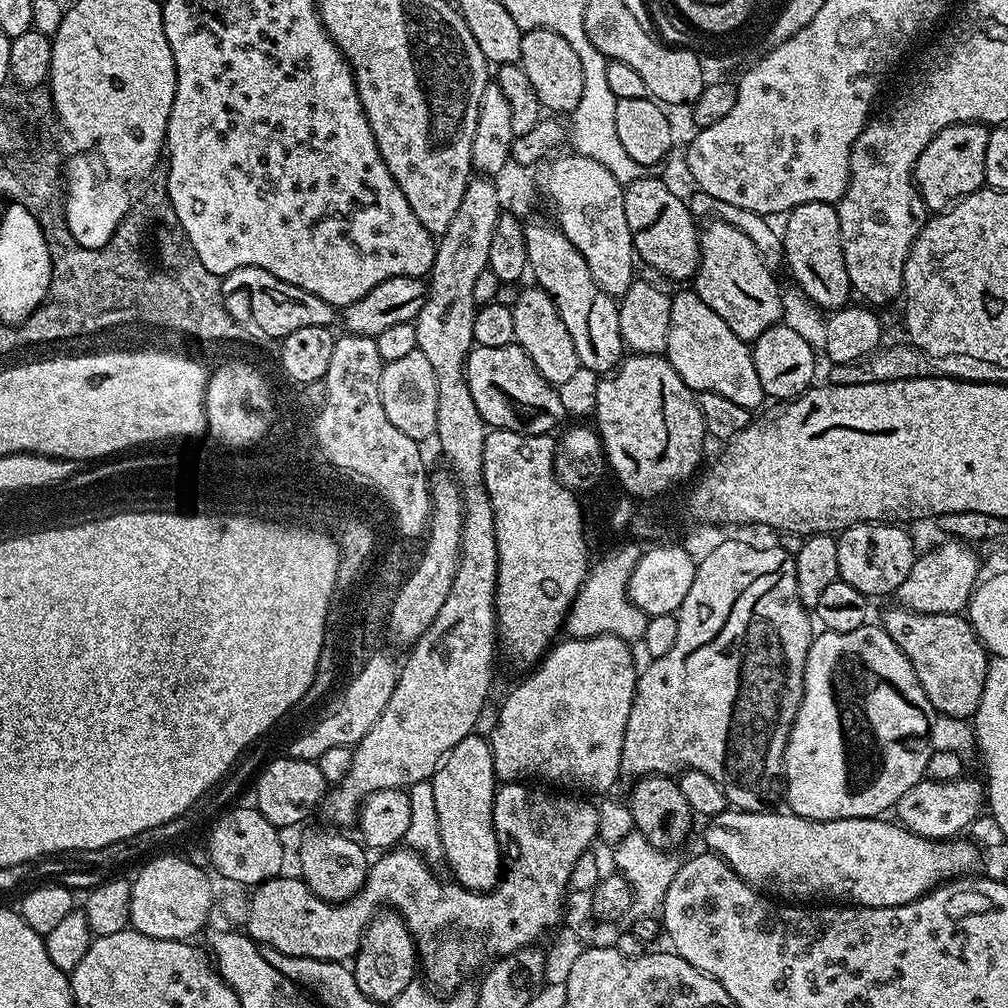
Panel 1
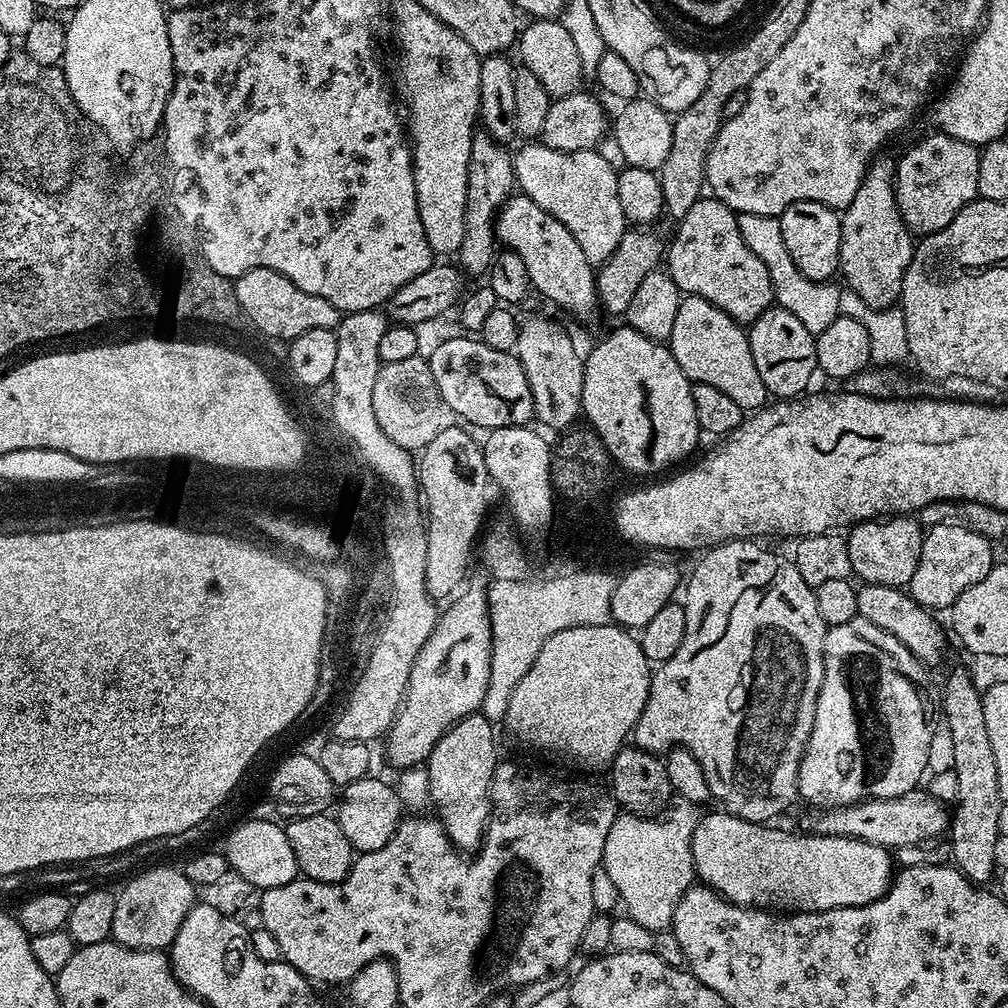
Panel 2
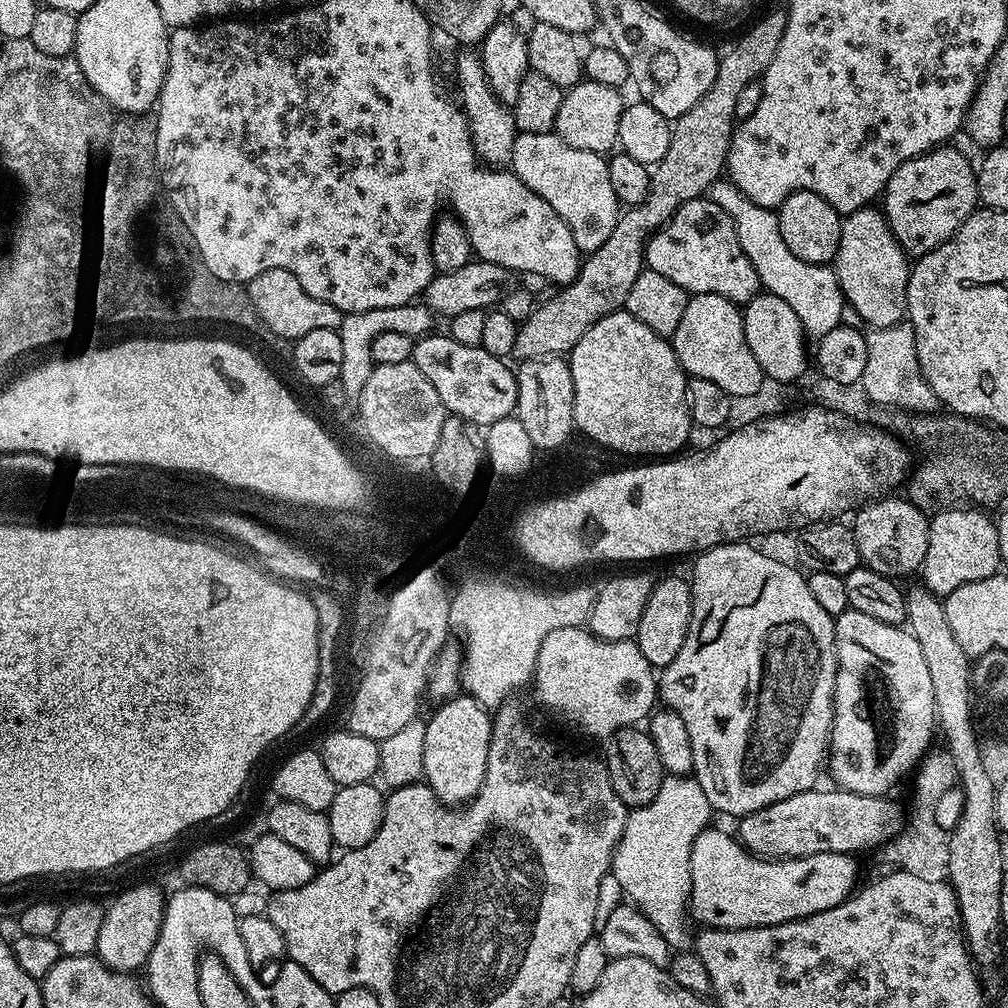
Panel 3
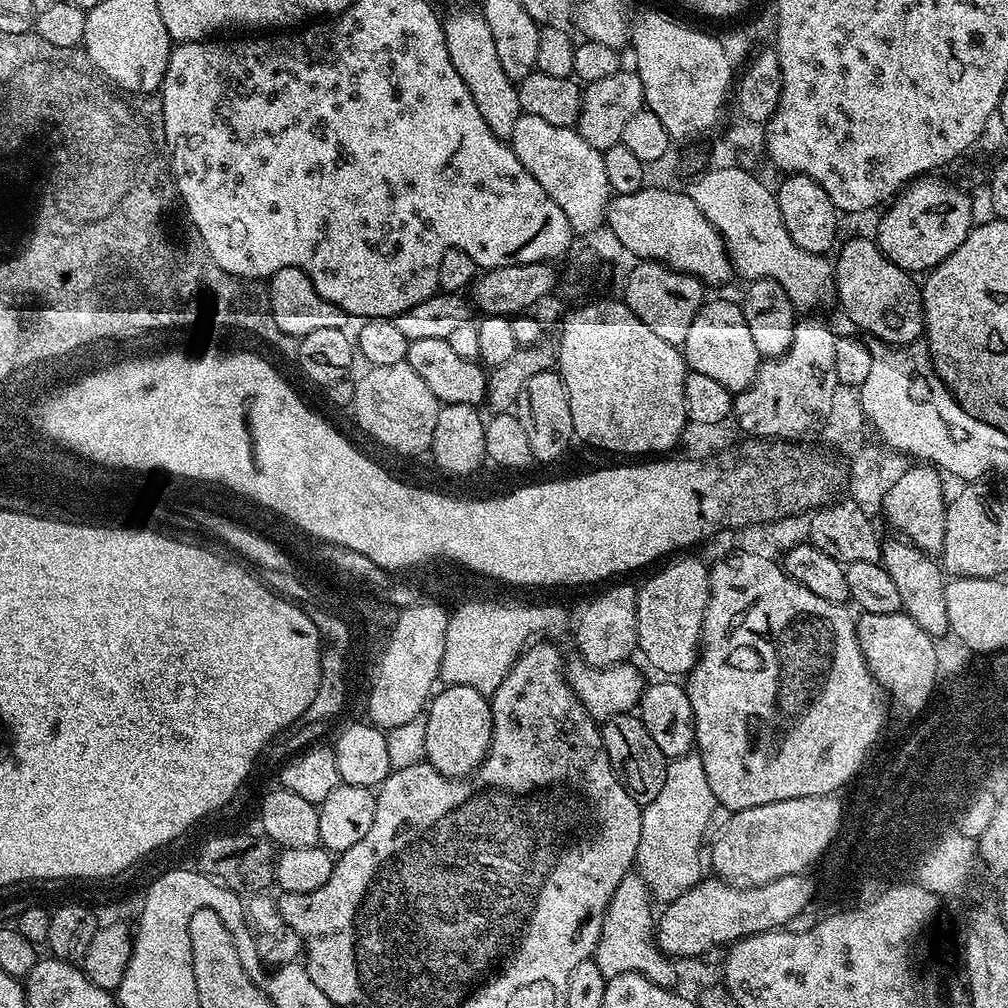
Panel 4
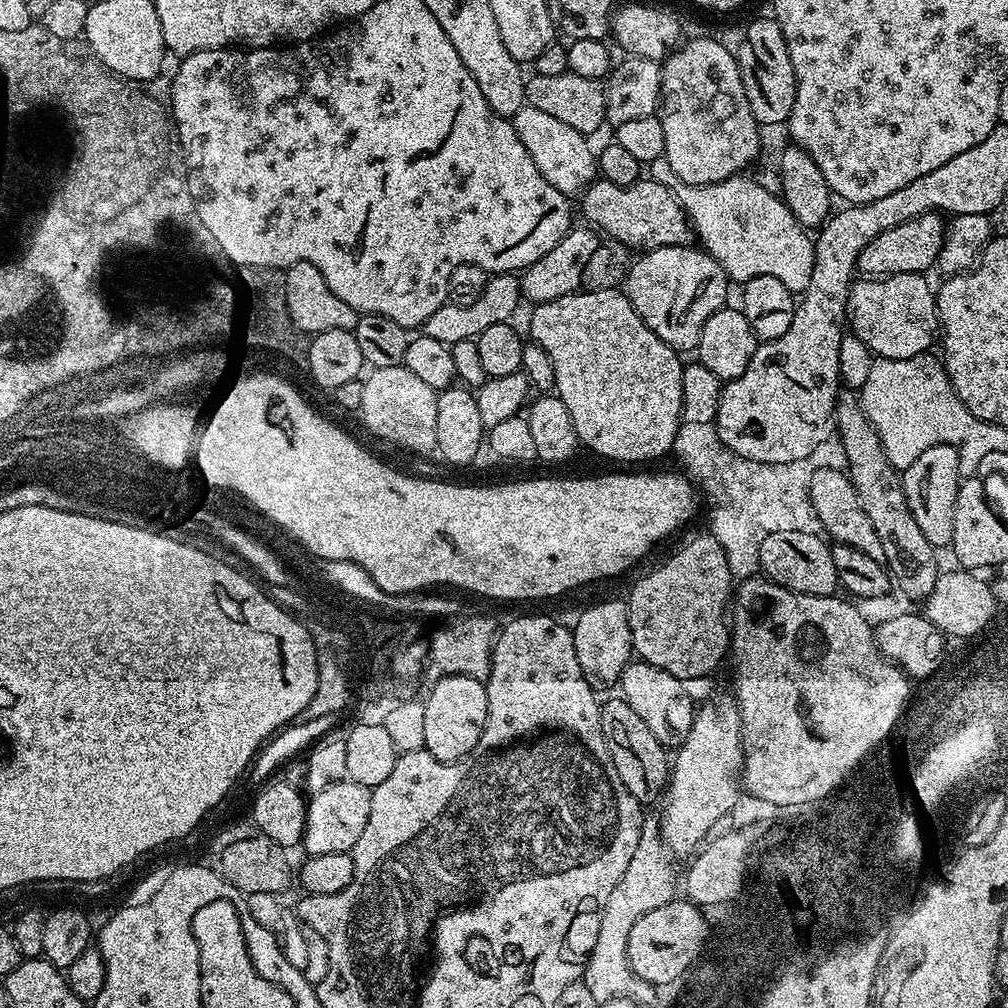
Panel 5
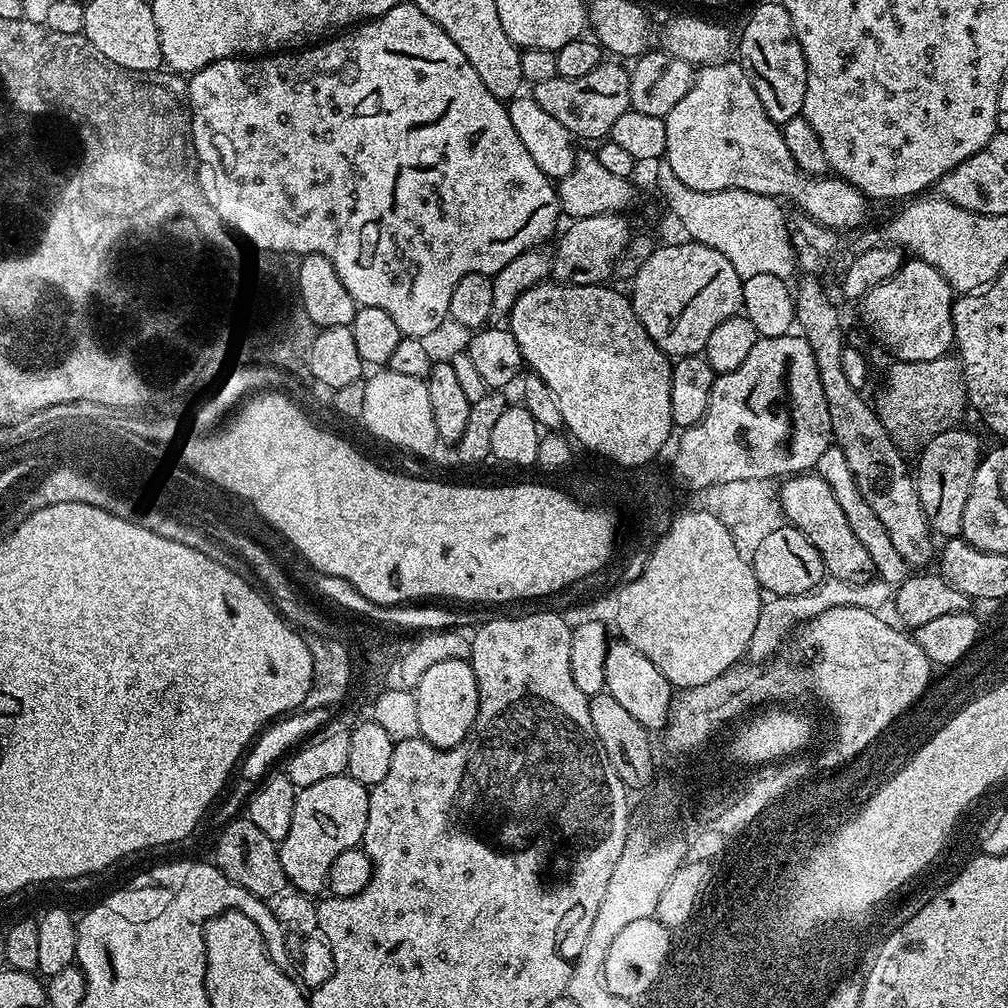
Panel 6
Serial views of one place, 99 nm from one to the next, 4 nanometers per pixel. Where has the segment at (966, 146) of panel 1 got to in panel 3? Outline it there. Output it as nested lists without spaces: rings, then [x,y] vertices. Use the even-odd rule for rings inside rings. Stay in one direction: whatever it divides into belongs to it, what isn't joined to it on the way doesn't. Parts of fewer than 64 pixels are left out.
[[[941,145],[924,155],[908,159],[890,176],[890,182],[882,194],[882,210],[891,226],[896,241],[903,246],[905,253],[912,258],[919,258],[937,248],[942,242],[948,241],[957,232],[958,226],[969,214],[975,211],[979,203],[977,194],[976,171],[969,160],[951,145]]]

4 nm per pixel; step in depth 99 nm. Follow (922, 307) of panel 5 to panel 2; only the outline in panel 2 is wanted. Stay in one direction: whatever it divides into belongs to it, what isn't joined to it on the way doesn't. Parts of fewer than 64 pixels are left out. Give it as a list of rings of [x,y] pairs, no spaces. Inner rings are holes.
[[[877,158],[868,167],[868,173],[862,178],[862,186],[858,186],[858,194],[854,194],[854,202],[843,209],[842,223],[840,225],[840,266],[839,275],[844,275],[843,283],[866,302],[871,308],[891,308],[899,301],[902,290],[902,278],[910,266],[914,236],[909,231],[903,216],[900,213],[899,204],[896,201],[895,182],[896,177],[895,159],[883,160]]]

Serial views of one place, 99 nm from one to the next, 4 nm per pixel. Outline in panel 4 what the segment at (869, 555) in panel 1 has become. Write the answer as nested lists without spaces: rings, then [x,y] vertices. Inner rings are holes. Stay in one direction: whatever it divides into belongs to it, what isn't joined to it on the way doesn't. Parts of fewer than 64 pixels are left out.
[[[917,463],[887,491],[883,504],[883,519],[888,519],[889,526],[896,531],[893,533],[929,554],[940,553],[942,538],[946,538],[946,495],[940,479],[941,473],[935,467]]]

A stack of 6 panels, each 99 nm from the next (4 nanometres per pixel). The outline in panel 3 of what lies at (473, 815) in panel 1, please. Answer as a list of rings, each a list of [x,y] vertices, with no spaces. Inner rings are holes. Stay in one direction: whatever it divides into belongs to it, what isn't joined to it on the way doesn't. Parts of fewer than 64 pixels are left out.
[[[457,694],[437,708],[440,709],[426,720],[426,738],[422,750],[424,780],[442,803],[463,806],[475,798],[486,778],[493,717],[489,709],[467,694]]]

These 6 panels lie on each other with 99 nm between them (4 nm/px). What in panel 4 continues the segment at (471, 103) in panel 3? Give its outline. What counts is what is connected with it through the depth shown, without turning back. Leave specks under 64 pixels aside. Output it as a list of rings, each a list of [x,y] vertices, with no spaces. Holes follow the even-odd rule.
[[[479,11],[452,12],[442,20],[446,51],[450,54],[450,62],[454,62],[454,70],[458,70],[458,78],[466,82],[470,90],[470,98],[474,98],[474,106],[478,106],[478,114],[486,118],[486,126],[495,136],[511,138],[514,134],[514,122],[520,117],[520,103],[516,84],[502,70],[502,62],[498,59],[498,49],[494,46],[494,34],[490,34],[490,26],[486,26],[486,18]]]

